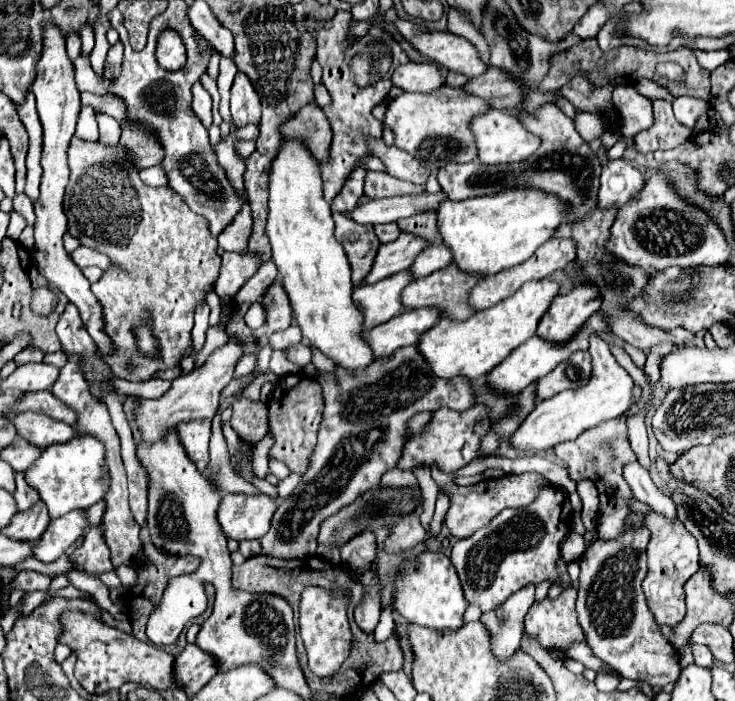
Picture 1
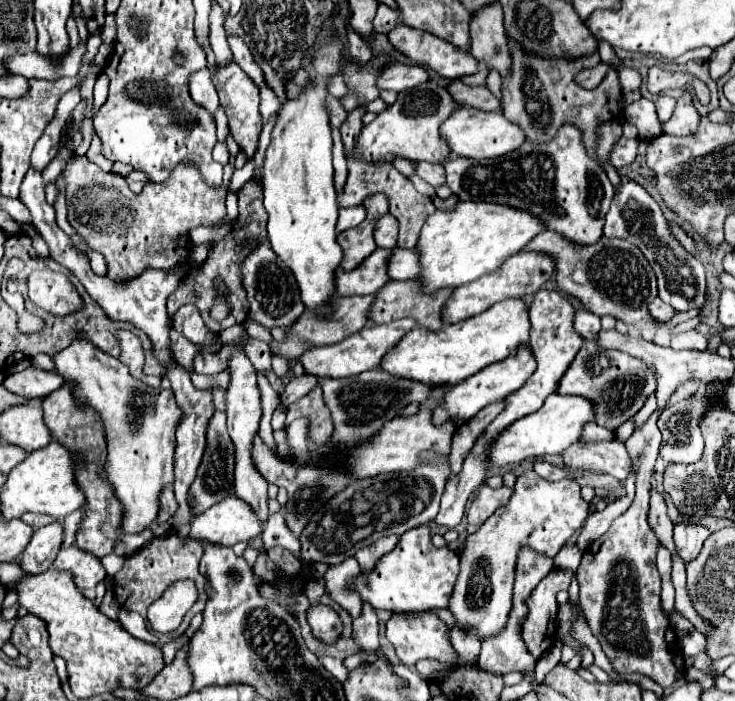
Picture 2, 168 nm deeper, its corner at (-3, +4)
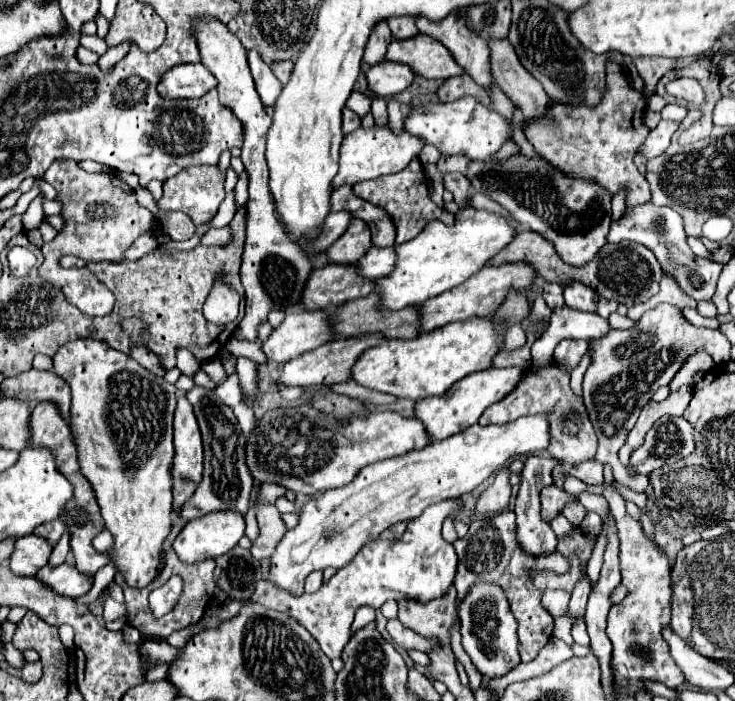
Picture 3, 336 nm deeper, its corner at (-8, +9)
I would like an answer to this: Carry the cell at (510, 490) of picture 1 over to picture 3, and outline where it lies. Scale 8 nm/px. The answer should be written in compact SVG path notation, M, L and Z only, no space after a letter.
M503 467L503 469L497 473L497 481L495 481L495 485L489 487L489 489L479 497L477 509L479 509L481 513L495 515L495 513L501 513L501 511L507 509L507 505L509 505L509 497L511 497L509 475L511 475L511 471L509 471L507 467Z

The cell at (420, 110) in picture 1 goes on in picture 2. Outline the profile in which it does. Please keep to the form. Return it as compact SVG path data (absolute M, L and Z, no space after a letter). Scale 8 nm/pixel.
M424 82L414 90L406 90L398 94L398 100L380 112L368 126L362 128L358 144L354 148L354 156L364 162L376 160L392 160L394 156L402 156L408 160L428 160L428 162L446 162L450 156L450 148L446 148L446 140L442 140L440 124L462 104L452 100L450 92L436 82Z

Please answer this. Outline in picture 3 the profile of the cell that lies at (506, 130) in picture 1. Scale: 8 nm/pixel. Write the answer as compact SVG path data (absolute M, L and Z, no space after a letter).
M471 97L411 109L403 127L425 143L435 145L443 155L465 155L469 159L489 159L509 137L509 123L491 107L485 107Z

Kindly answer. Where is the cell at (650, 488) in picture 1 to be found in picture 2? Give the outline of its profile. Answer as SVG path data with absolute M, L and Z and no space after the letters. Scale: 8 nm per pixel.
M620 440L586 446L576 442L568 450L564 450L564 462L572 468L596 468L612 474L618 480L626 480L630 472L630 456Z

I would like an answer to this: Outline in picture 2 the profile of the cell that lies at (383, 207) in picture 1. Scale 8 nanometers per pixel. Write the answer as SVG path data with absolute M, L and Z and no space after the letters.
M354 206L354 208L340 208L340 216L338 216L338 224L336 230L348 230L358 226L362 220L366 218L366 208L364 206Z

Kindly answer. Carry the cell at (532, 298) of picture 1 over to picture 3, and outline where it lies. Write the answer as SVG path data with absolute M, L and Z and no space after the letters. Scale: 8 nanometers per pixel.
M489 317L469 319L465 323L449 323L415 339L387 339L367 349L355 367L351 379L359 385L389 393L397 399L419 401L423 397L443 395L455 381L469 373L489 369L491 359L499 353L505 331L497 331Z

